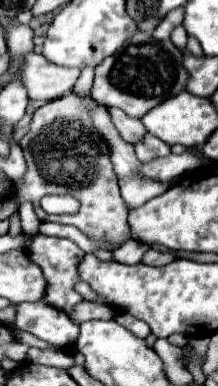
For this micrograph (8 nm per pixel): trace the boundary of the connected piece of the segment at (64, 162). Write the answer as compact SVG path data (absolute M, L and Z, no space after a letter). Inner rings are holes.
M66 94L46 102L34 112L30 132L22 138L20 144L24 148L24 176L28 176L28 180L18 180L18 186L26 186L22 192L22 202L16 202L18 206L30 202L42 222L72 224L92 240L106 240L114 248L130 240L130 226L126 220L130 210L120 196L118 178L114 176L106 142L92 128L90 116L86 116L86 100L74 100L74 96ZM46 194L72 194L80 200L82 206L74 216L50 216L40 208L40 198Z

